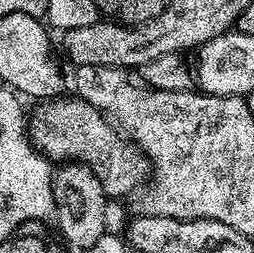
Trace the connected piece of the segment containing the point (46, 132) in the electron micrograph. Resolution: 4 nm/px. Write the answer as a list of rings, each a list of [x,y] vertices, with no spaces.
[[[60,96],[40,101],[35,111],[30,111],[27,134],[39,153],[50,158],[52,163],[83,163],[100,178],[108,199],[123,198],[126,194],[134,195],[148,185],[151,164],[142,154],[139,147],[107,117],[103,111],[78,96]]]

